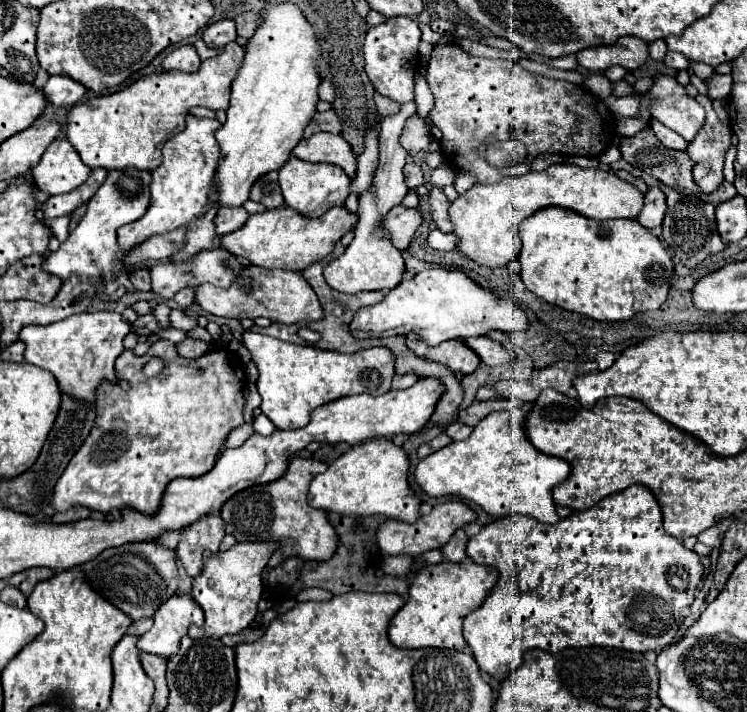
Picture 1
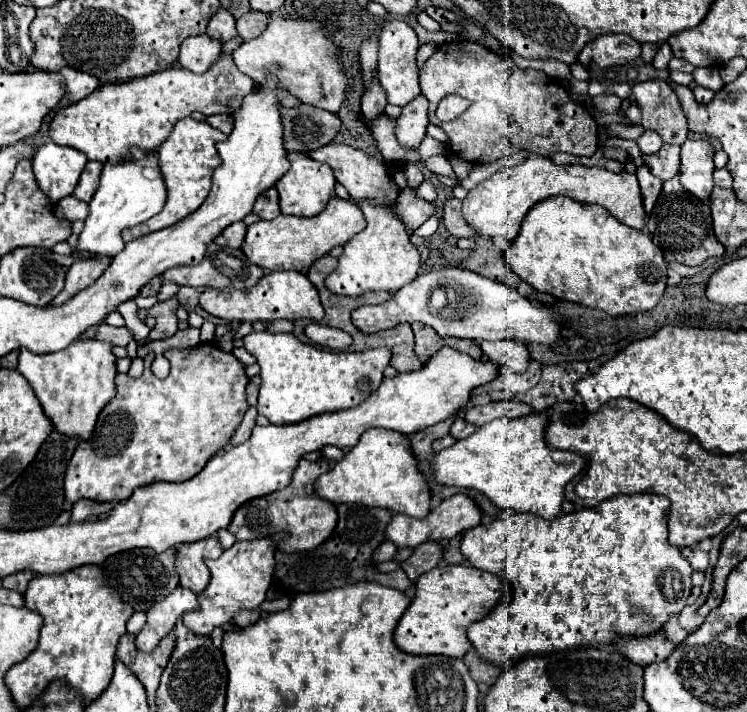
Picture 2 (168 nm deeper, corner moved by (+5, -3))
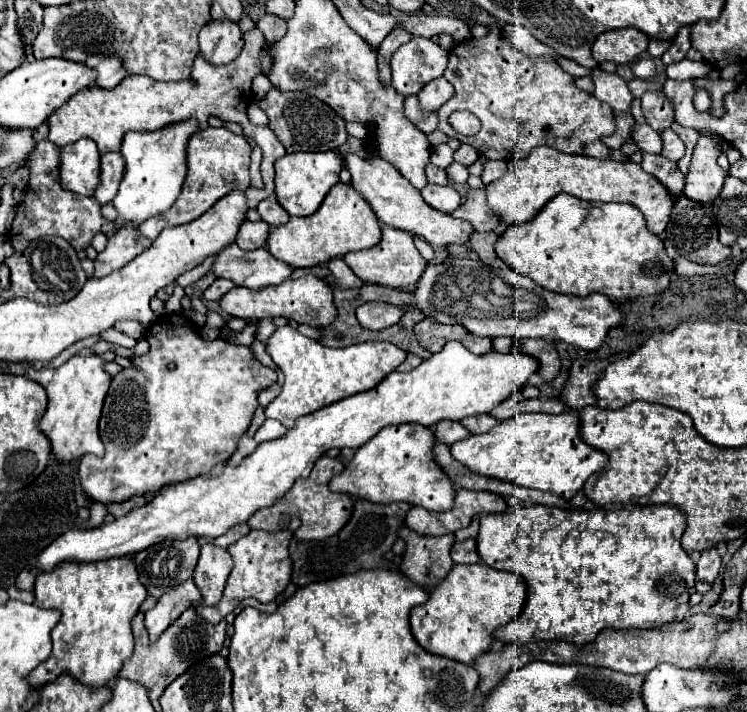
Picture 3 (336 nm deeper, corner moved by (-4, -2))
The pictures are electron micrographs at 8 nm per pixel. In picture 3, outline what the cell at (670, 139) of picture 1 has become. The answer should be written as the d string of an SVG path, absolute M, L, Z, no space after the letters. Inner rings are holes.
M635 123L631 129L631 139L643 153L661 153L661 135L647 123Z

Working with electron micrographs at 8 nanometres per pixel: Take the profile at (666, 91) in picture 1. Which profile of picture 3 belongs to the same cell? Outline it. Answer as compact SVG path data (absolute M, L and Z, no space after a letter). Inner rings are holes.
M647 91L641 97L641 109L643 109L643 117L645 121L655 129L655 131L665 131L667 127L671 127L673 119L673 103L665 99L663 93L655 93L655 91Z

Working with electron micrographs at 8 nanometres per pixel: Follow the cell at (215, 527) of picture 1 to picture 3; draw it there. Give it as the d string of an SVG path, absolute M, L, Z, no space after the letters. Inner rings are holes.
M205 543L201 547L199 563L193 571L193 581L201 589L205 605L219 603L227 577L231 573L231 567L233 567L233 561L231 561L231 555L227 553L227 549L221 549L213 543Z

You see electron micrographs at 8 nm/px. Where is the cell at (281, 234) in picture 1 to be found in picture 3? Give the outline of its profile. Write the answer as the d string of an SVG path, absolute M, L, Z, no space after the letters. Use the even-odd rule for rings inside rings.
M337 183L325 197L325 203L309 217L291 217L285 225L273 227L267 239L269 253L289 263L291 267L325 265L335 257L343 257L349 251L369 249L381 241L381 223L375 211L365 203L363 195L347 183Z

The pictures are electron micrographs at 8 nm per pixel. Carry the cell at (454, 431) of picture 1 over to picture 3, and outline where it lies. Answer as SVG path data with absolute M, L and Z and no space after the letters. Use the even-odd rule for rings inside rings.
M483 413L483 415L473 415L473 417L465 417L463 421L463 427L469 429L469 433L487 433L489 429L493 429L499 421L489 415L489 413Z

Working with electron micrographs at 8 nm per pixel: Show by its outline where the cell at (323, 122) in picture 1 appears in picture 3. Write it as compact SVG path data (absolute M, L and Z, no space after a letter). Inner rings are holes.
M271 87L271 91L259 101L261 109L269 117L269 127L283 143L287 153L297 151L337 151L345 141L345 121L321 99L313 99L303 91L279 91Z

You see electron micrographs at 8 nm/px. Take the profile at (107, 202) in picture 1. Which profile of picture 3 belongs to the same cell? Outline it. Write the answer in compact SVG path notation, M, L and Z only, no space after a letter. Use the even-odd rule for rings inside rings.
M187 119L185 123L173 123L157 131L131 131L129 135L125 135L121 155L127 161L127 169L119 185L119 193L113 199L113 205L119 211L119 217L115 221L117 227L129 221L139 227L141 221L165 213L175 203L187 175L187 141L197 131L197 119Z

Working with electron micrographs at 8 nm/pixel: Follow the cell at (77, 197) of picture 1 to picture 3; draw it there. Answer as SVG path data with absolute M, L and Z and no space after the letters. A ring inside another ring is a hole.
M121 153L101 155L101 185L93 193L93 197L101 205L109 203L117 195L117 187L121 183L123 171L125 171L125 159L121 159Z

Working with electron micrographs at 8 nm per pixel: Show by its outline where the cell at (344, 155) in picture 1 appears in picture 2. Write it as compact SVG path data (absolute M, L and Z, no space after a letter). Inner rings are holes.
M326 144L324 148L318 148L318 150L312 150L308 152L312 156L312 160L316 162L326 162L332 166L334 170L334 176L336 180L350 192L352 200L366 200L366 198L374 198L374 200L380 200L380 198L386 198L390 196L392 192L392 200L396 200L396 188L392 184L392 178L388 174L388 168L384 162L376 160L374 156L362 152L362 150L354 150L350 146L344 146L344 144Z

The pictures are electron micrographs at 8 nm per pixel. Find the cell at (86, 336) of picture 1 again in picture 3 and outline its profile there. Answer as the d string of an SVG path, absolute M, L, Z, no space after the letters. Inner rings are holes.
M75 355L59 369L39 369L39 371L31 367L27 369L27 377L43 385L49 395L49 407L39 427L51 443L57 463L79 461L85 453L93 453L97 457L103 455L103 443L97 433L97 423L111 381L111 375L103 371L103 363L105 361L97 355L87 355L87 357Z

